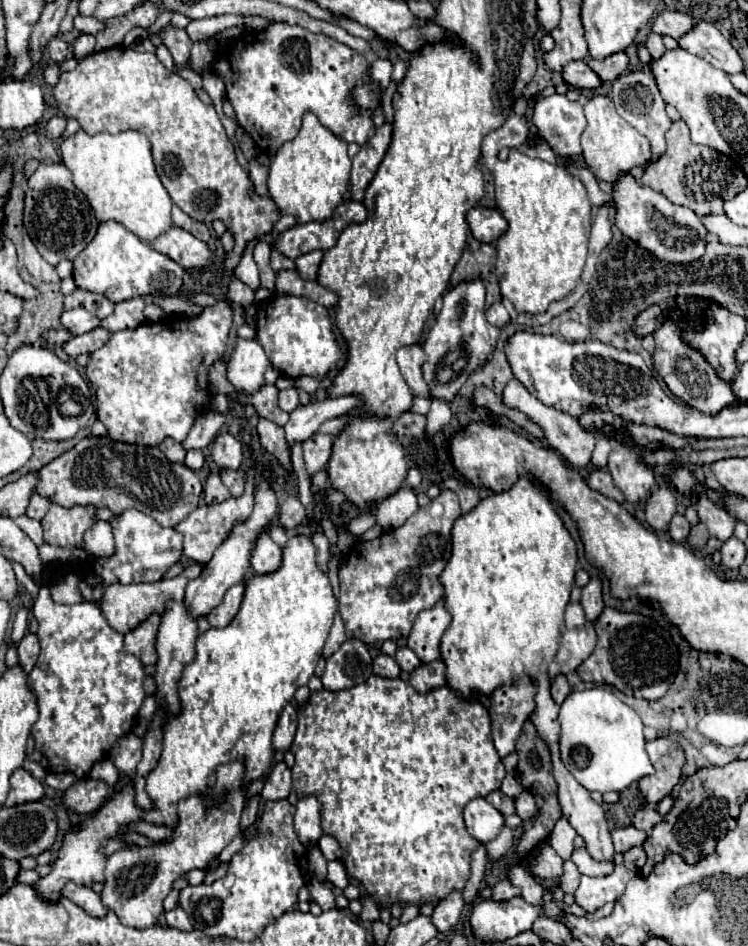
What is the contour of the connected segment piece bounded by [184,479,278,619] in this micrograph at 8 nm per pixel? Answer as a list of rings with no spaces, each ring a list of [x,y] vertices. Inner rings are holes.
[[[268,479],[256,487],[256,503],[254,503],[254,513],[250,515],[250,519],[246,519],[244,523],[238,523],[232,533],[228,535],[228,539],[216,549],[212,561],[202,569],[202,573],[192,579],[186,587],[186,597],[184,597],[184,605],[190,613],[190,617],[194,619],[200,619],[204,615],[208,615],[214,607],[218,607],[222,603],[222,597],[226,595],[226,591],[236,585],[236,583],[242,583],[244,581],[244,575],[250,567],[250,553],[254,549],[254,543],[258,539],[258,535],[262,531],[266,531],[266,527],[270,525],[270,521],[276,517],[276,495],[268,483]]]

